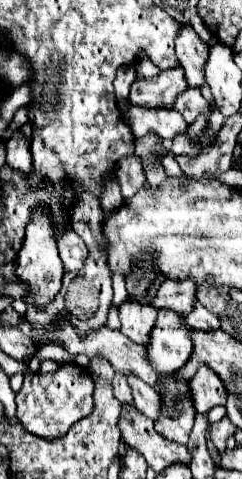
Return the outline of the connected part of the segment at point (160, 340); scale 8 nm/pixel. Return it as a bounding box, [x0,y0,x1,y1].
[145,309,191,373]

